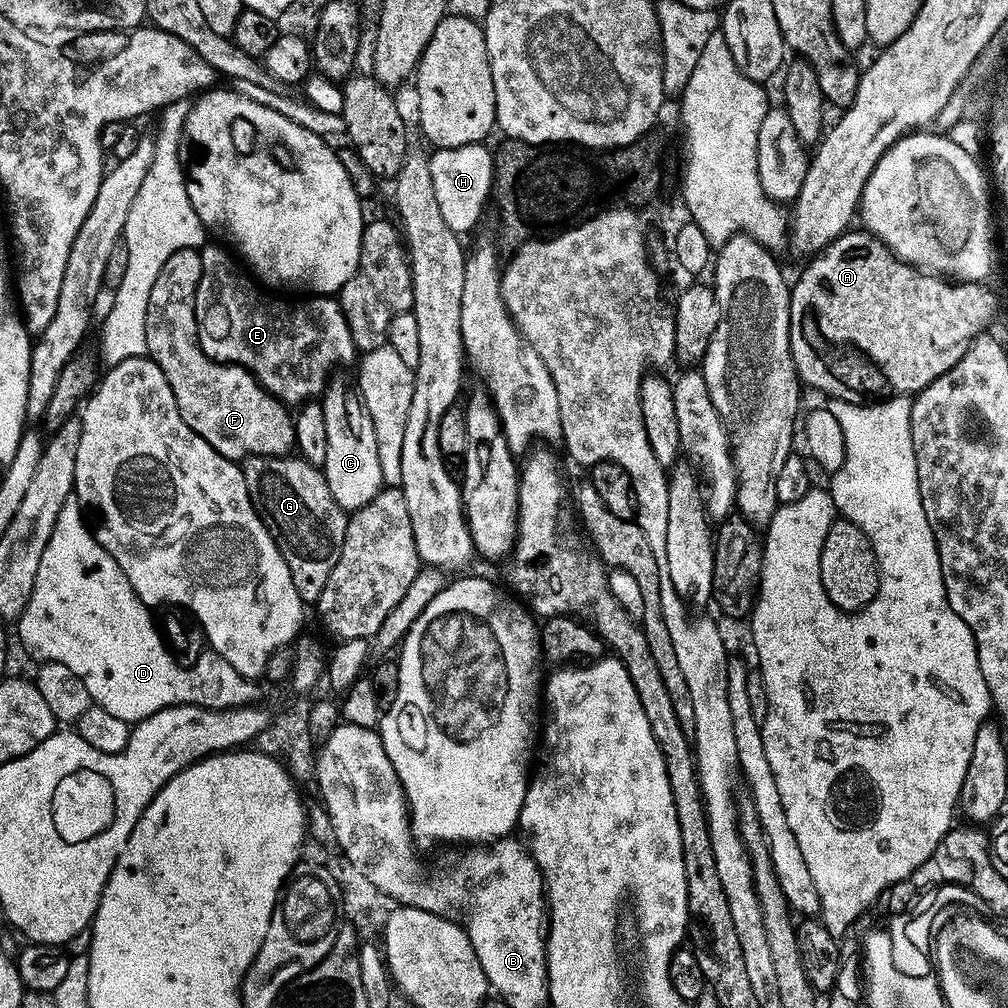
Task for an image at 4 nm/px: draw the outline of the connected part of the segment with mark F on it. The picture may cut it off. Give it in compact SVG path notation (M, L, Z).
M183 248L170 254L166 266L158 270L146 310L148 356L166 374L166 382L170 382L186 426L210 442L215 452L233 462L244 462L247 456L287 457L296 443L293 413L269 394L245 368L221 364L200 349L194 314L199 277L200 253L194 248Z

